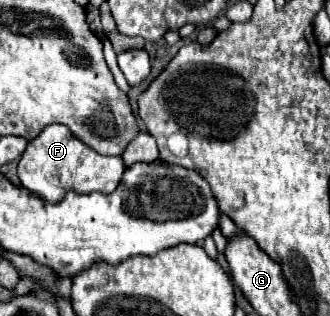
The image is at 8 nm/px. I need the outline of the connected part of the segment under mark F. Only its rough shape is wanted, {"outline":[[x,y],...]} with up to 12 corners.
{"outline":[[64,125],[44,127],[18,163],[48,203],[112,193],[122,157],[94,153]]}

